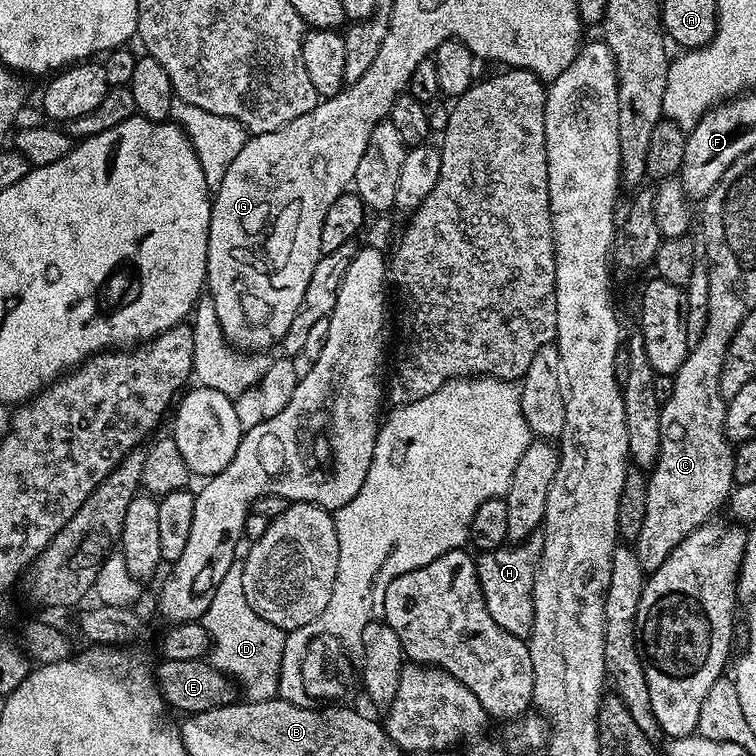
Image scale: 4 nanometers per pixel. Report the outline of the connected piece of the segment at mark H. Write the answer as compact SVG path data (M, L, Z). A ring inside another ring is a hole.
M537 530L523 542L512 542L490 552L480 552L475 557L478 582L490 618L494 618L502 630L521 638L528 637L534 626L534 574L542 558L543 545L544 533Z

